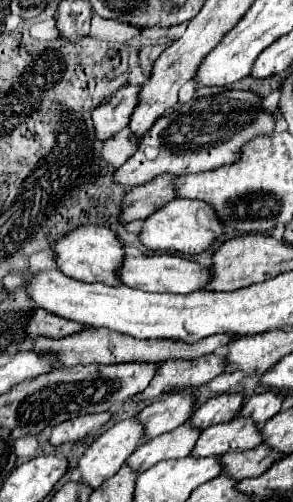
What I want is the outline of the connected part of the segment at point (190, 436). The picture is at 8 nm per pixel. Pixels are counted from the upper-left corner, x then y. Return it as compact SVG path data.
M181 424L175 430L157 436L153 440L143 442L127 460L127 464L137 470L137 472L145 472L147 468L155 466L161 460L167 458L185 458L191 454L197 438L199 438L199 430L193 424Z

